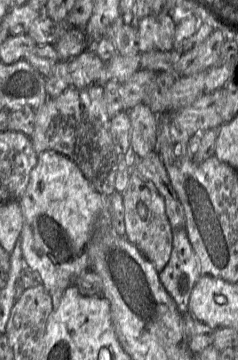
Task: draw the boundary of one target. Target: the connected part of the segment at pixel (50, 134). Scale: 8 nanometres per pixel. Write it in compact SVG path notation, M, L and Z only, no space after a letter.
M103 86L70 88L59 97L48 99L35 111L34 131L30 137L37 155L52 151L72 159L92 187L104 197L114 192L117 169L125 154L120 154L111 136L111 119L106 111Z

